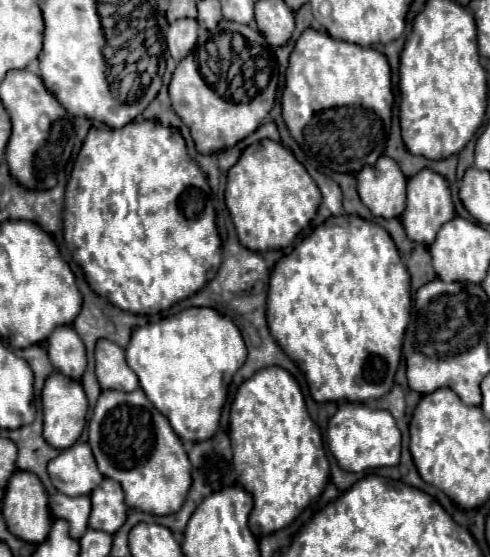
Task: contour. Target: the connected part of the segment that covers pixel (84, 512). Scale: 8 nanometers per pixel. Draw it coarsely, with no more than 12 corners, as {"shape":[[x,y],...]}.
{"shape":[[87,495],[49,497],[53,517],[67,519],[71,537],[87,529],[91,501]]}

